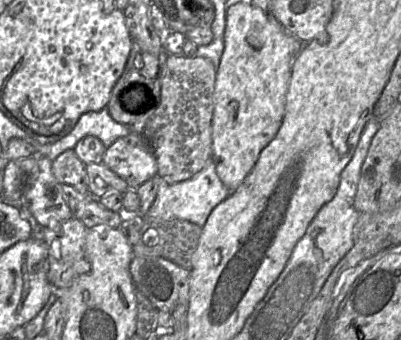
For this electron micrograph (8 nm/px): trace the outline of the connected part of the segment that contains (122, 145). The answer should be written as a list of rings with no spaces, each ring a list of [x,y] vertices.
[[[131,131],[107,148],[102,164],[123,178],[130,189],[123,194],[126,213],[139,213],[140,198],[135,189],[157,175],[156,158],[146,139]]]

